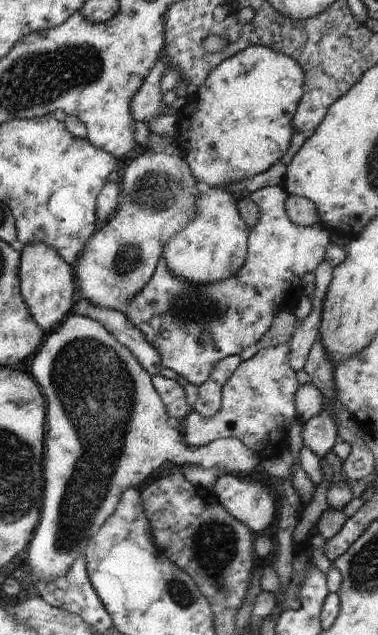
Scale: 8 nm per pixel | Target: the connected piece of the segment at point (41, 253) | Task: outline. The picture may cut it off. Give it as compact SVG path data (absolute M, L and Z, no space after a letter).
M40 240L28 242L20 251L19 265L20 289L23 300L30 310L32 319L48 334L76 306L77 292L74 267L68 265L56 248Z

